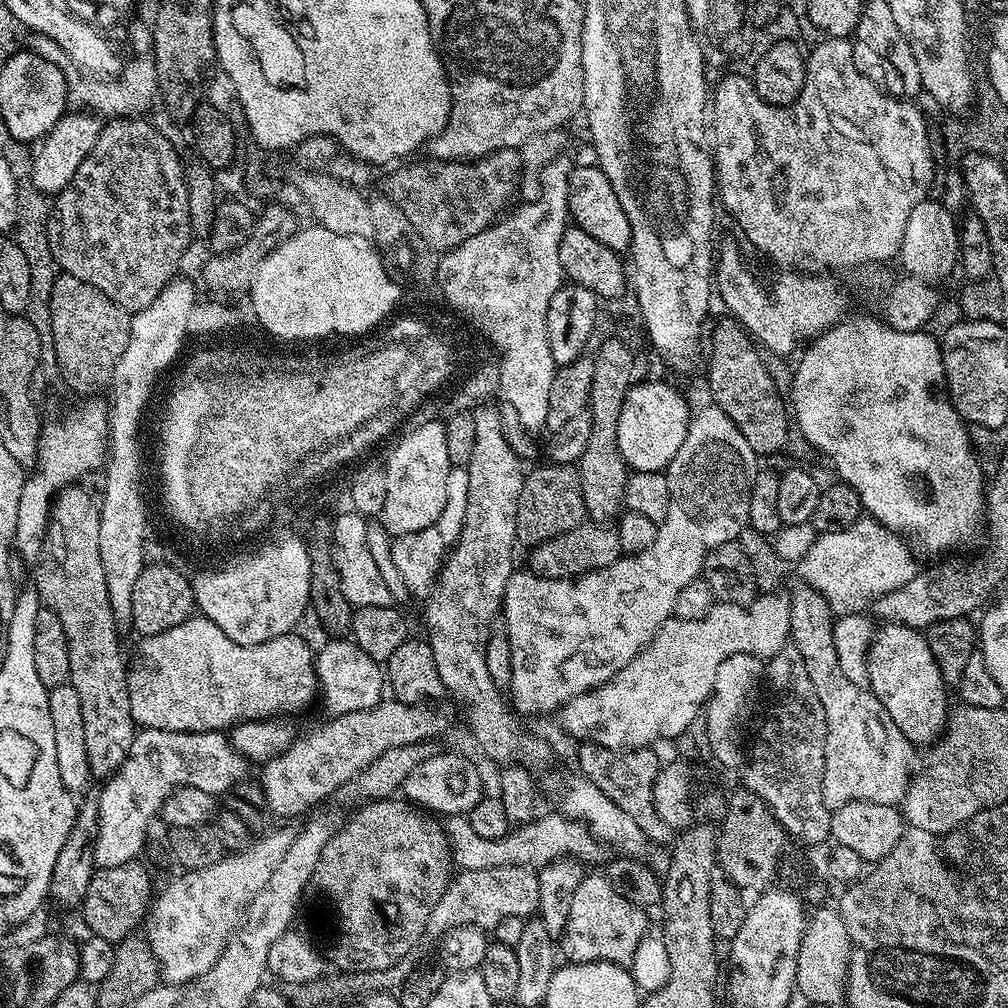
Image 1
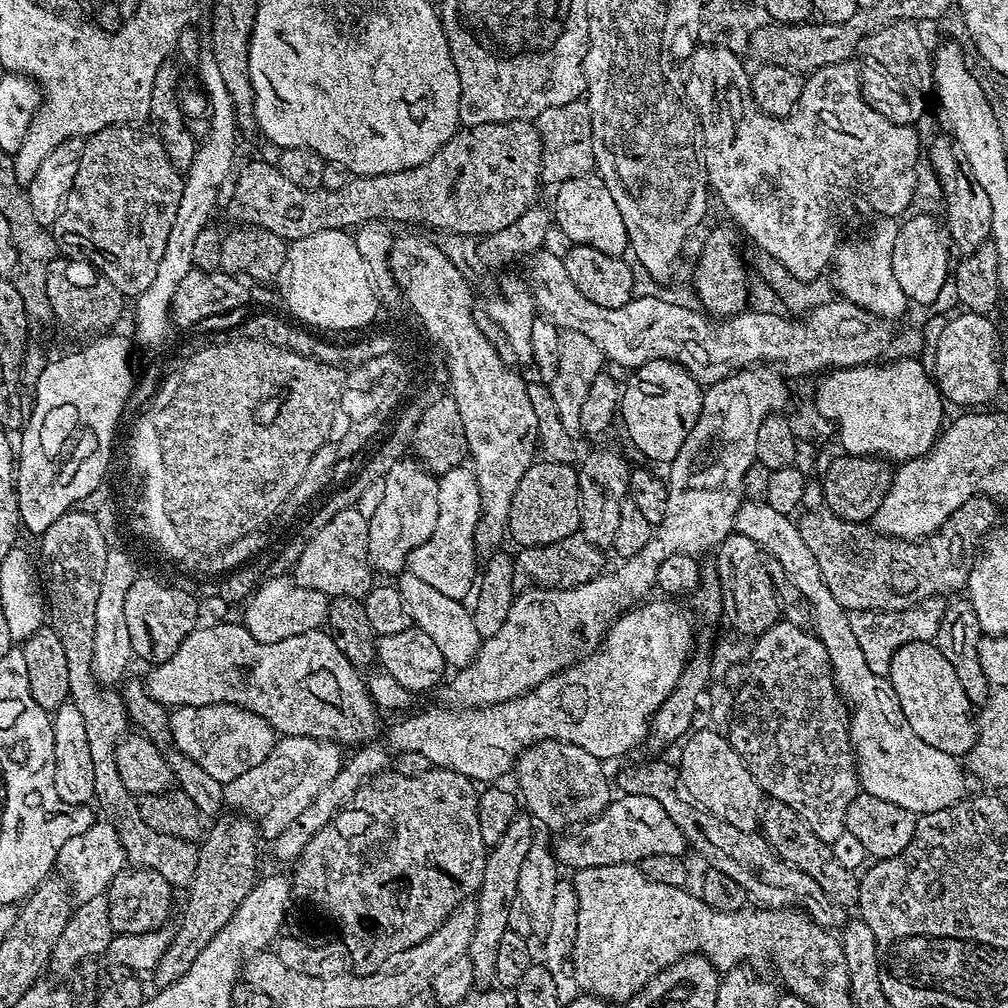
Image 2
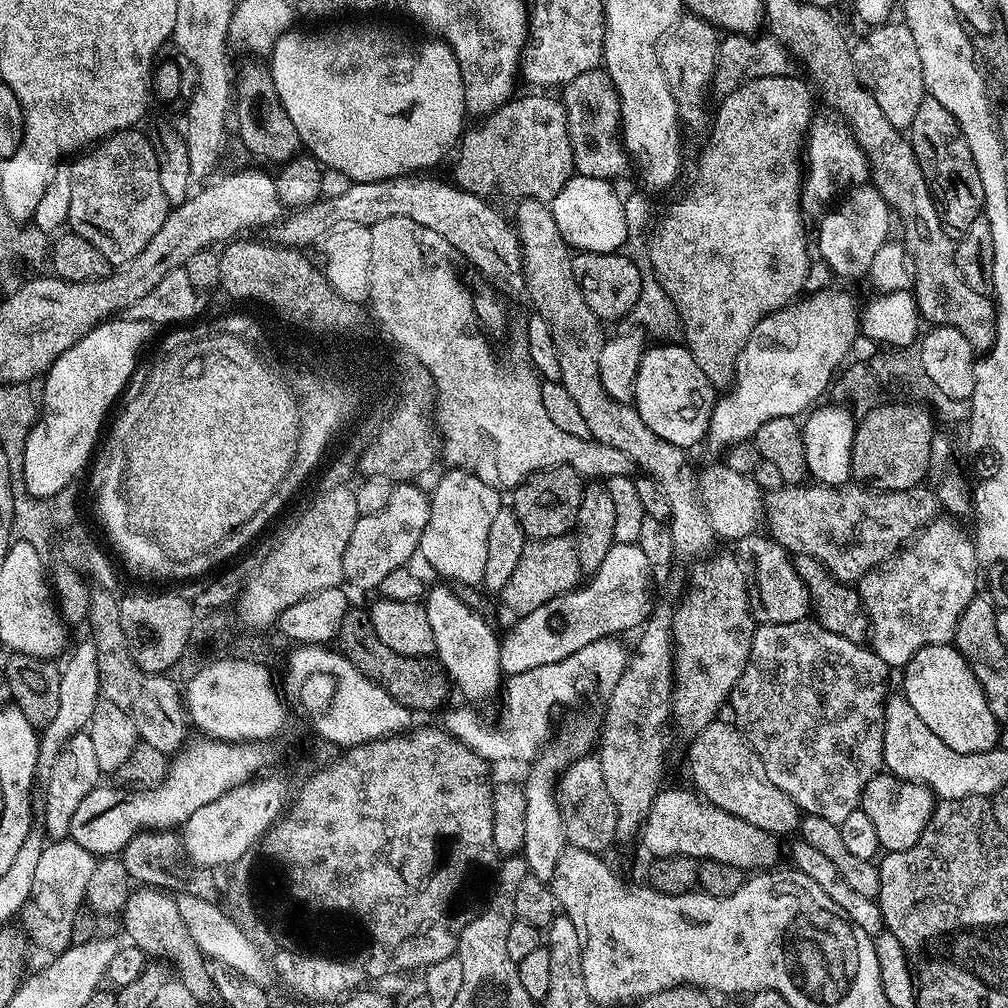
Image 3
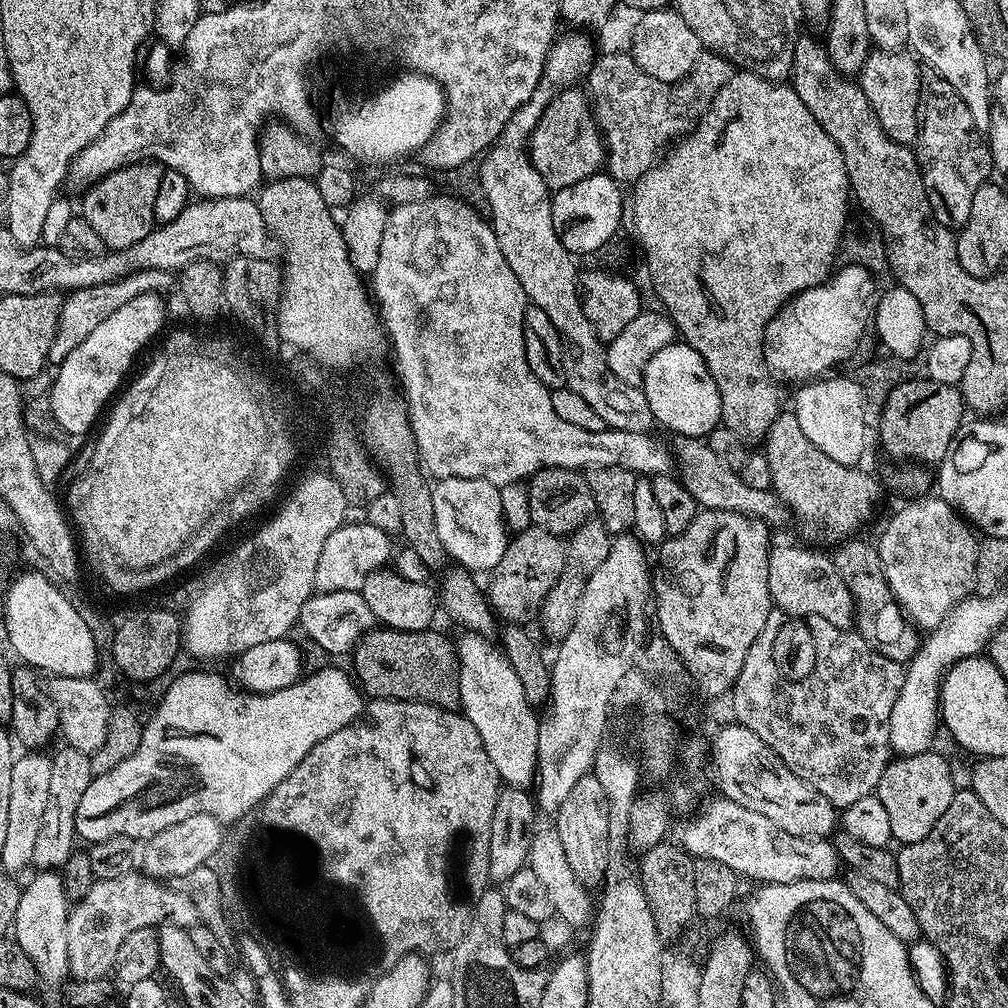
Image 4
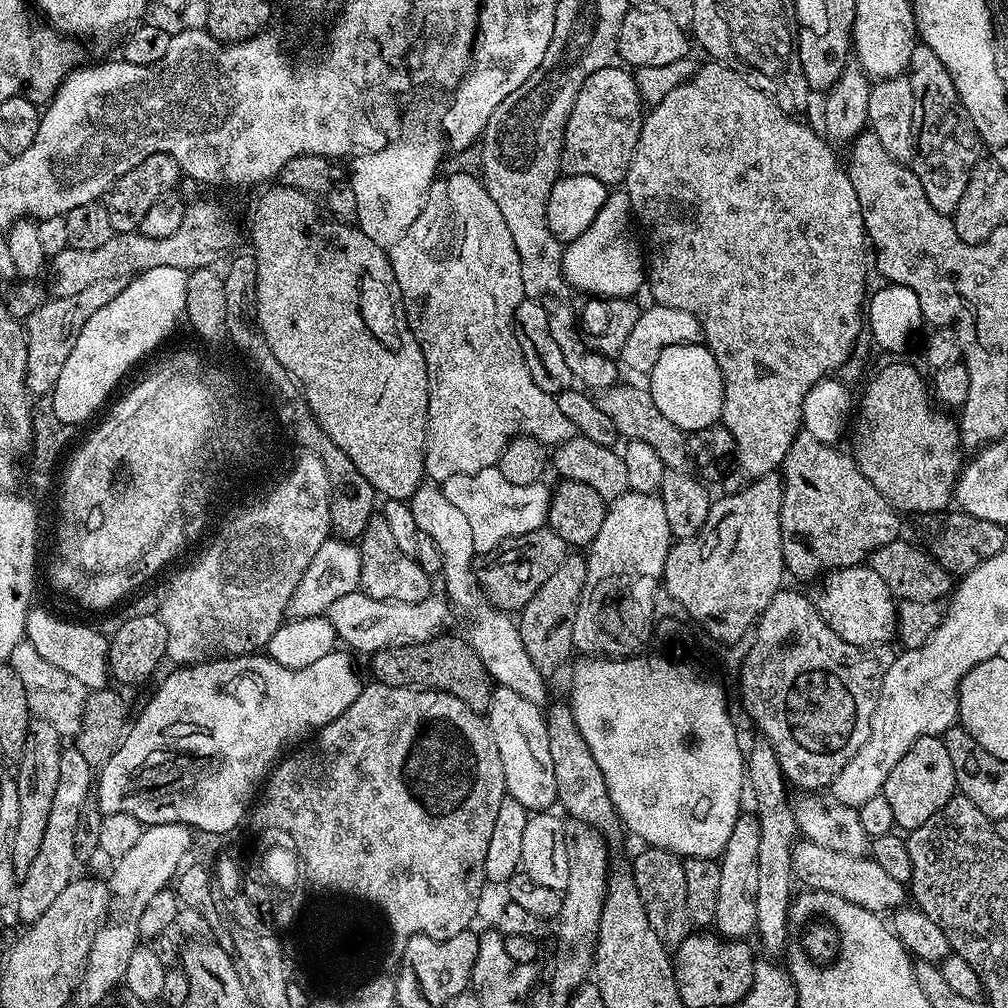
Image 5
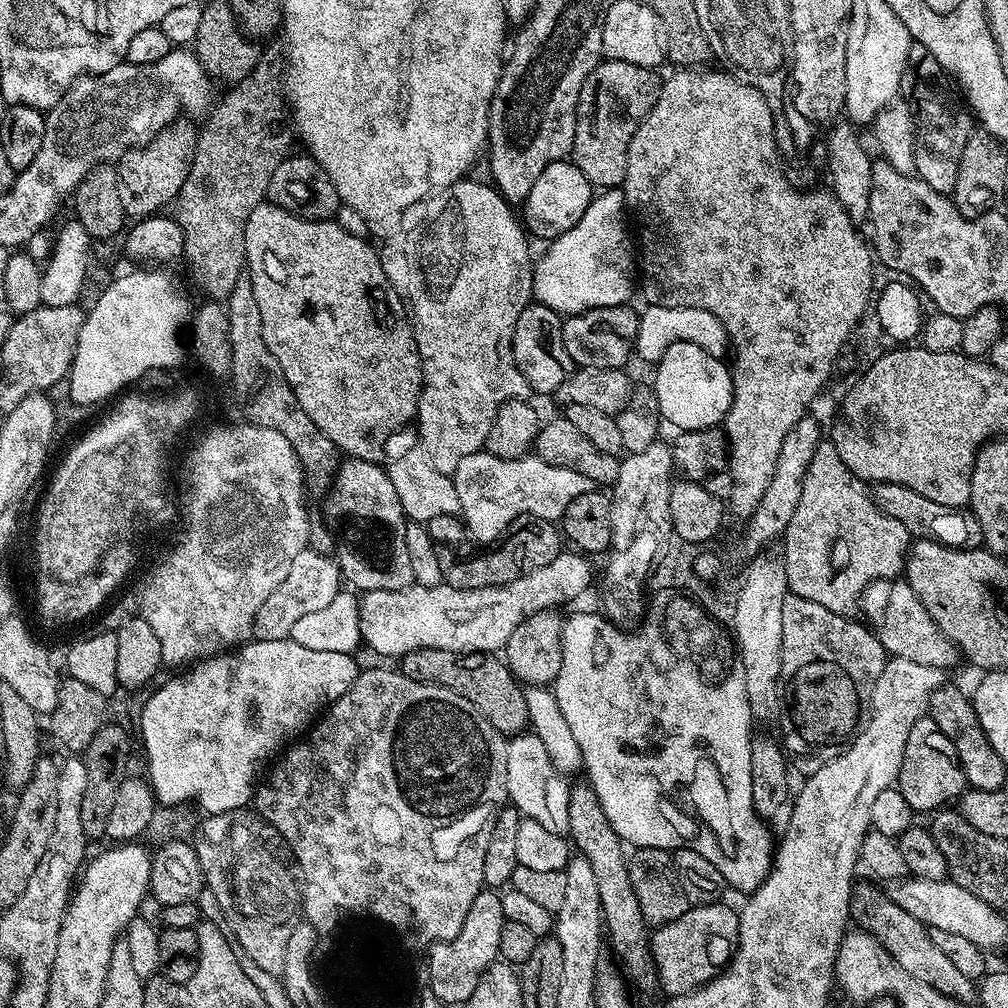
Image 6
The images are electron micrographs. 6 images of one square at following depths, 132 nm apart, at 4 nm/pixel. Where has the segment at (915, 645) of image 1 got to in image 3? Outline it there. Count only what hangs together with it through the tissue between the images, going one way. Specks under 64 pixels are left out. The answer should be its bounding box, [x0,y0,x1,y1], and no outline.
[902,644,1001,756]

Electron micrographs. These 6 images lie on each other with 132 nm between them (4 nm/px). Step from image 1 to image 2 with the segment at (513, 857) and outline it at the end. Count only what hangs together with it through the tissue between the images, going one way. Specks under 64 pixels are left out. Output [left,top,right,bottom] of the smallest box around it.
[554,795,686,870]

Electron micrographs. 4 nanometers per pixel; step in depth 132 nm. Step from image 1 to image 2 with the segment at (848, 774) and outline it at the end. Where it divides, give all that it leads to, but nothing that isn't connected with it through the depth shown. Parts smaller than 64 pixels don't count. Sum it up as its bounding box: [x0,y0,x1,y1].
[735,498,966,814]

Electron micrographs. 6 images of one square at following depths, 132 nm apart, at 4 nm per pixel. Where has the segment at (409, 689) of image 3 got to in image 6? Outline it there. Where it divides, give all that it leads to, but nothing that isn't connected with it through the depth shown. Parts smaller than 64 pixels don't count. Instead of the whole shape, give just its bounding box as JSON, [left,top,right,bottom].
[398,648,529,738]

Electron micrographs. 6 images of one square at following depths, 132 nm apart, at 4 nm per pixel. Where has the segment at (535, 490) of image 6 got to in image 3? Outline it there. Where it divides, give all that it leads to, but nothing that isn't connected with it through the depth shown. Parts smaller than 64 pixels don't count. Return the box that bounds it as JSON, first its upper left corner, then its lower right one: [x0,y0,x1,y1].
[418,472,502,586]

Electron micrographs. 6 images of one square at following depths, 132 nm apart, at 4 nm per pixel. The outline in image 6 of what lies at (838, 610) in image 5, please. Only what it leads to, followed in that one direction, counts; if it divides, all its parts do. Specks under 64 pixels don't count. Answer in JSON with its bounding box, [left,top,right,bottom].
[862,579,958,670]

